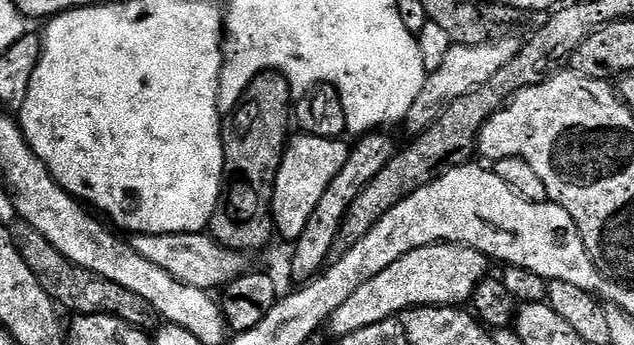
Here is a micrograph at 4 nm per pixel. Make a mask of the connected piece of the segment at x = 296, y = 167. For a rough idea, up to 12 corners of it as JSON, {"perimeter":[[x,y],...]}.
{"perimeter":[[297,134],[286,144],[271,209],[278,237],[303,234],[350,145]]}

